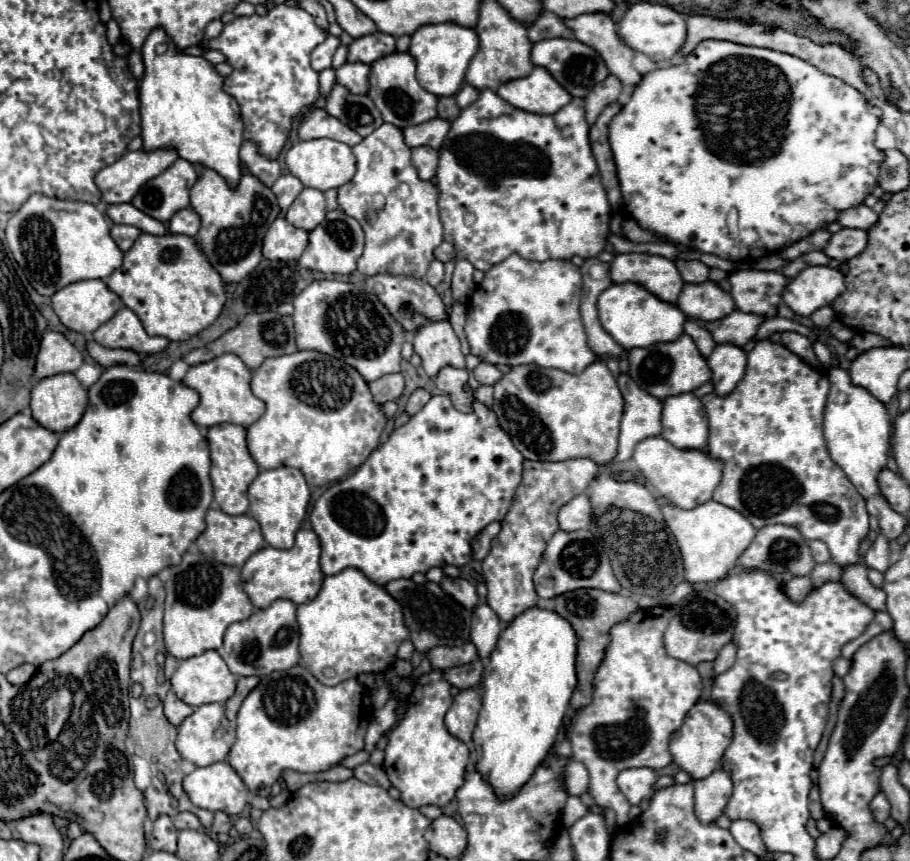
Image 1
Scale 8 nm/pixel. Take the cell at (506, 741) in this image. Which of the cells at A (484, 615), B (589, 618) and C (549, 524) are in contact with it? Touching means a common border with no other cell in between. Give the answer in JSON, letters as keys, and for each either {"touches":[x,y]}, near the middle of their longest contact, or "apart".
{"A":{"touches":[496,640]},"B":{"touches":[576,649]},"C":{"touches":[520,612]}}

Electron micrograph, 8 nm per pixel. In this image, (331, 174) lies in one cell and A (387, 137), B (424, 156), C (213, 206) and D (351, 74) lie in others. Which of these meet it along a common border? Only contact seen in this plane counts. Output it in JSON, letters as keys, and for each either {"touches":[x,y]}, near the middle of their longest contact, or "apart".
{"A":{"touches":[355,169]},"B":"apart","C":"apart","D":"apart"}

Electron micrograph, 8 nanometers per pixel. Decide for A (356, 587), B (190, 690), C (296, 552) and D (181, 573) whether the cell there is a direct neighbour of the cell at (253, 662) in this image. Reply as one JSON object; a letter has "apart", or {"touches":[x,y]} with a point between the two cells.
{"A":{"touches":[299,634]},"B":{"touches":[226,664]},"C":{"touches":[275,600]},"D":{"touches":[230,625]}}

